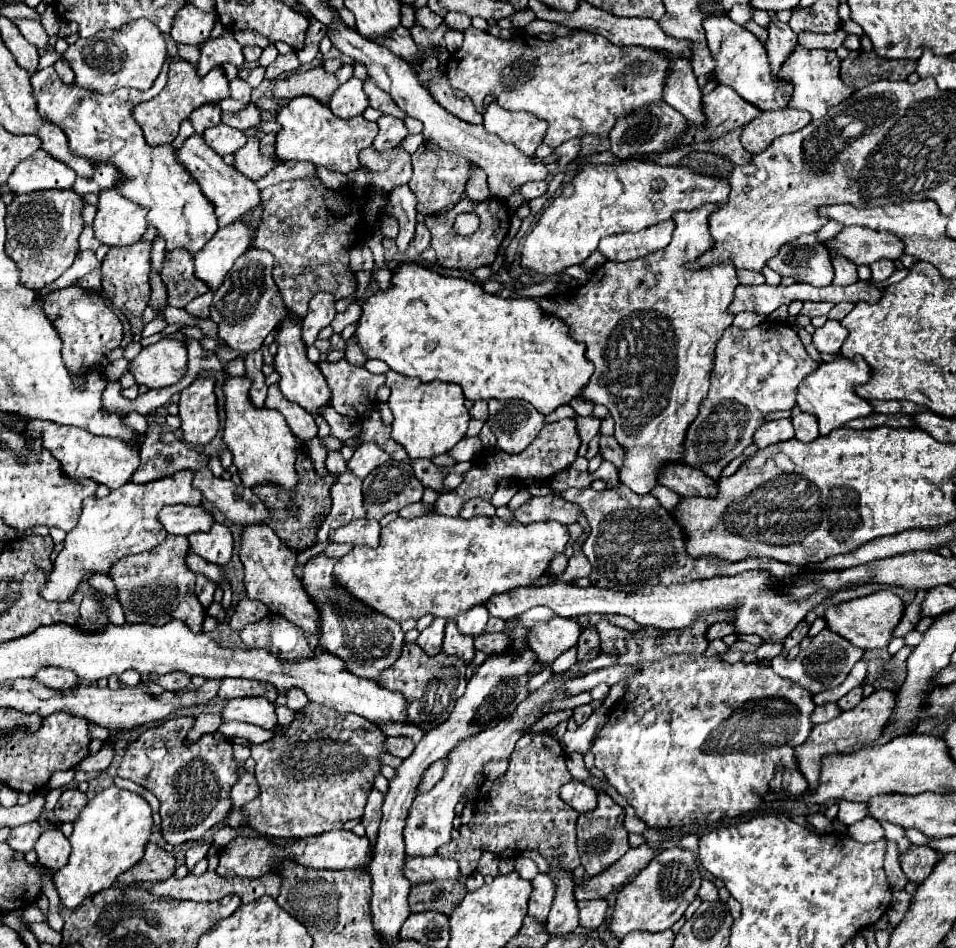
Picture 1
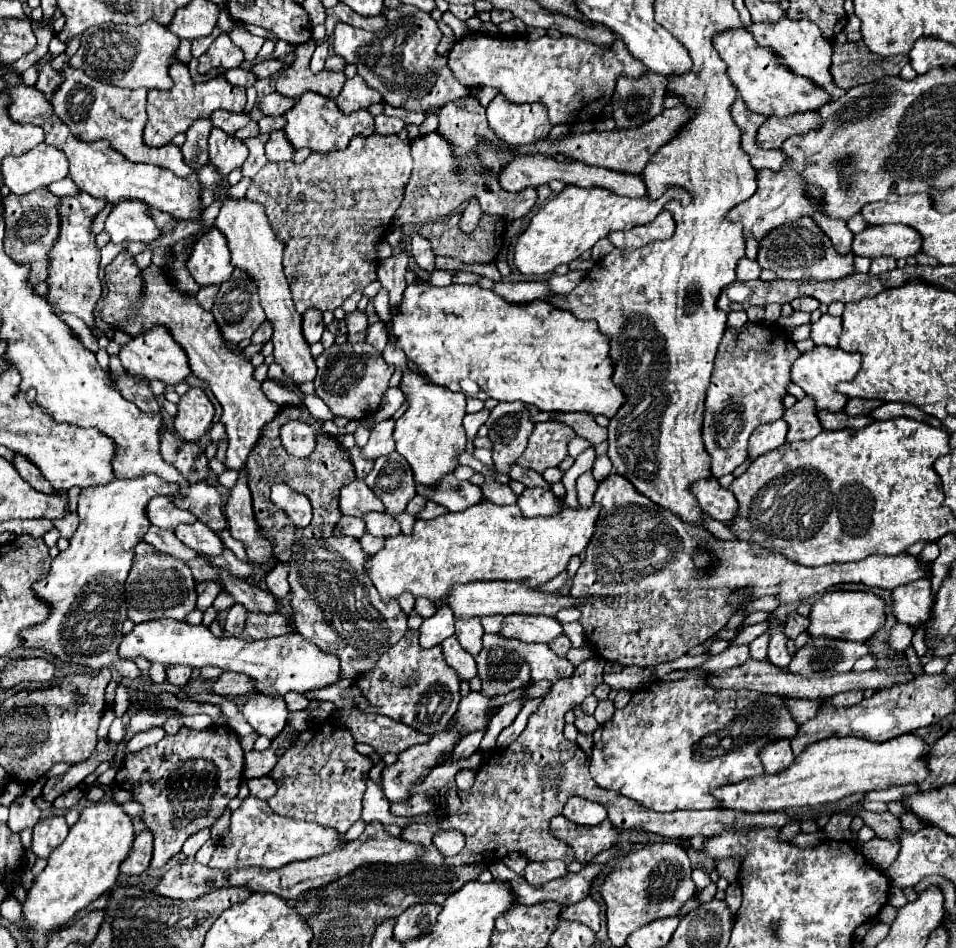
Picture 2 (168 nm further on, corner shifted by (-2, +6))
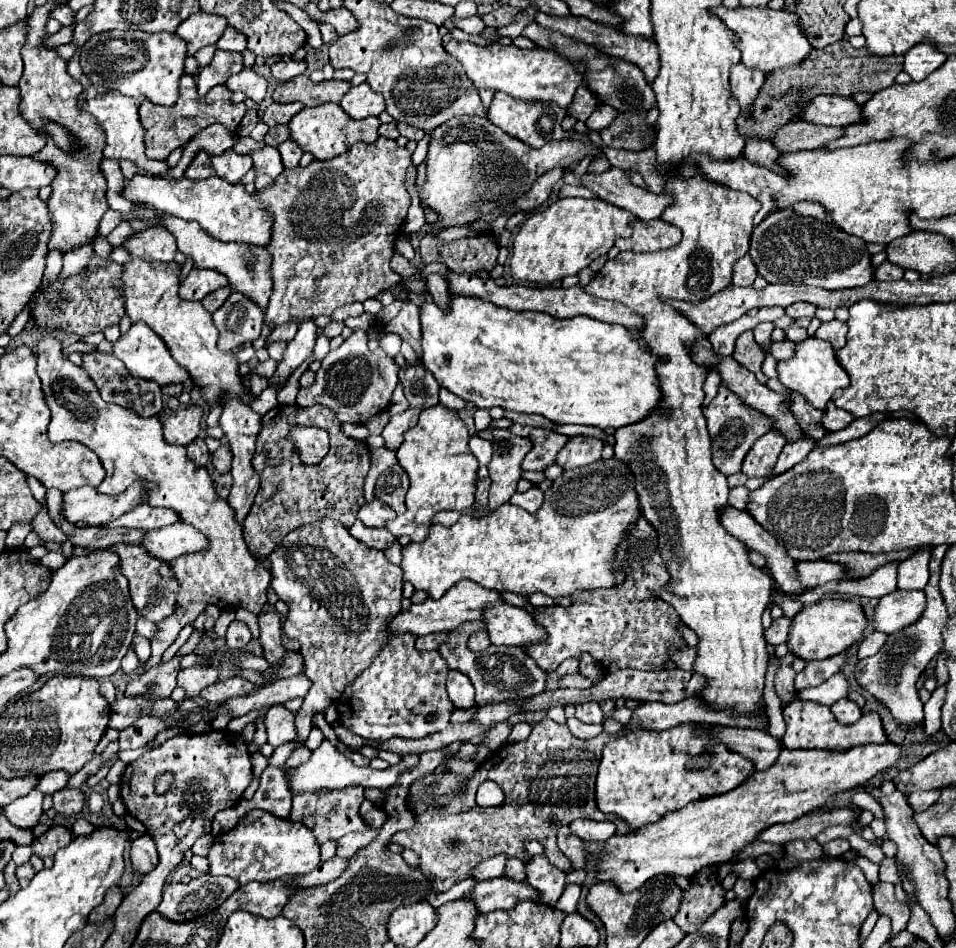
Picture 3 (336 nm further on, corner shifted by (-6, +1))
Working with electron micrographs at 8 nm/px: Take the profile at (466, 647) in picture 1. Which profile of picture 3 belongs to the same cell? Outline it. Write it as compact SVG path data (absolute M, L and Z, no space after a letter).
M448 671L448 699L456 709L472 709L474 707L474 687L460 675L460 671Z

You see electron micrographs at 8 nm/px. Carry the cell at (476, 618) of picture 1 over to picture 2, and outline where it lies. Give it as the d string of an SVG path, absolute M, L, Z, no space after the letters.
M456 618L456 638L462 644L464 650L468 650L472 656L480 654L482 650L482 634L484 628L480 624L480 618Z

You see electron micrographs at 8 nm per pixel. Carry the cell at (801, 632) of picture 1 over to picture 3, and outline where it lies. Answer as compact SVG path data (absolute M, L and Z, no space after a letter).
M788 617L774 619L774 621L772 621L772 625L770 625L768 629L764 629L764 639L766 639L766 643L770 643L770 645L786 643L790 621L792 621L792 619L788 619Z

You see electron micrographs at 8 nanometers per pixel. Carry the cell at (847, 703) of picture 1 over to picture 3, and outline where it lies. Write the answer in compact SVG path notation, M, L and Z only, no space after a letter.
M840 699L832 705L832 713L834 717L842 723L842 725L852 725L856 723L862 713L860 713L860 707L854 703L854 701L848 701L848 699Z

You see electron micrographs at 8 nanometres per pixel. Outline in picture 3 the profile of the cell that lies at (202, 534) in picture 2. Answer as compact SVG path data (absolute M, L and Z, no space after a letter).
M174 523L144 533L140 545L154 559L170 561L178 559L184 553L200 551L208 543L204 543L204 535L200 535L200 531L196 531L194 527L188 527L186 523Z

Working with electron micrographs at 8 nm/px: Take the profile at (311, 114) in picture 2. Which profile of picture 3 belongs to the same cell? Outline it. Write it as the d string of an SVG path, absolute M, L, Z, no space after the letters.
M324 103L316 107L304 107L300 113L294 115L290 121L290 139L300 145L302 151L310 153L314 159L332 159L344 151L348 151L356 141L374 143L378 139L378 117L368 117L354 121L344 113L344 109L338 103Z

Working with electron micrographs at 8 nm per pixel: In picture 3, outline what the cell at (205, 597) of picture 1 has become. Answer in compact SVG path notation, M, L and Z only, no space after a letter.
M208 607L208 609L202 611L200 617L192 623L192 627L194 627L196 631L210 631L210 629L214 627L214 623L216 623L218 617L220 617L220 609L218 609L218 607Z

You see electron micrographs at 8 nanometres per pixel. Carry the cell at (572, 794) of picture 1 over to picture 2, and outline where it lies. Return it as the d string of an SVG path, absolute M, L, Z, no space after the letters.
M572 796L572 798L568 798L562 814L580 826L594 826L606 818L606 808L592 800Z

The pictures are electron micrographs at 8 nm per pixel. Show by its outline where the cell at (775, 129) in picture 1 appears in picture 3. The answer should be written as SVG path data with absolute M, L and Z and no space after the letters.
M792 121L776 133L772 143L780 153L786 153L802 149L820 149L842 135L844 127L824 127L808 121Z

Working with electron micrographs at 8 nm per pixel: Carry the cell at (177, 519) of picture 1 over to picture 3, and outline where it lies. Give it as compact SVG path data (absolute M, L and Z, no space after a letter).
M138 505L132 511L124 513L122 517L104 523L100 527L126 527L126 529L142 529L142 531L152 531L152 529L160 529L172 523L178 523L180 519L176 519L176 513L170 509L156 509L150 505Z

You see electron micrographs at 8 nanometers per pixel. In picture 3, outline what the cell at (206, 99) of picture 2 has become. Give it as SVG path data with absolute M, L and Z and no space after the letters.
M184 75L180 79L180 97L172 107L162 107L162 105L154 105L148 101L142 101L140 105L140 123L144 125L144 143L146 143L146 155L150 159L158 159L164 161L174 149L184 147L196 133L200 133L204 127L220 123L224 125L228 131L236 131L244 113L246 113L246 105L244 103L232 103L230 101L232 93L224 87L224 85L216 85L214 89L210 89L210 93L206 97L198 95L194 77Z

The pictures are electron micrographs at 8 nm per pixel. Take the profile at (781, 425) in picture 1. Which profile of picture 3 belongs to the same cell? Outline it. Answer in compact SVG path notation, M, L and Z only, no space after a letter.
M768 431L750 447L742 463L742 473L746 477L766 477L768 471L772 471L772 467L776 465L776 459L784 445L784 439L780 439L776 431Z

